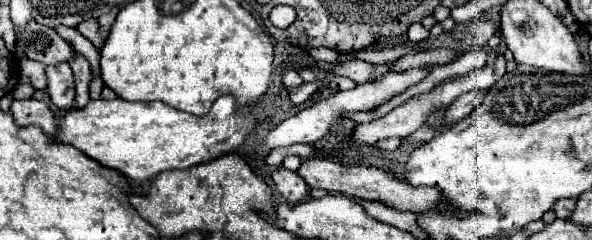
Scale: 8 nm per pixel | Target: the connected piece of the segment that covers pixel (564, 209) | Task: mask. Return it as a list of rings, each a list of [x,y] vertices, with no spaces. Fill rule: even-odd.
[[[558,199],[552,207],[552,211],[556,213],[558,219],[570,219],[570,215],[574,213],[574,205],[576,201],[574,199]]]

